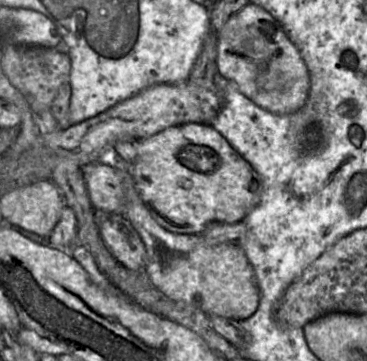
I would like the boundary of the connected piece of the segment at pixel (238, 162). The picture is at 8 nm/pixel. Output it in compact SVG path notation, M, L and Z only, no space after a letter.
M209 124L171 126L141 140L131 175L153 220L178 234L199 235L214 223L242 222L263 194L256 170Z

